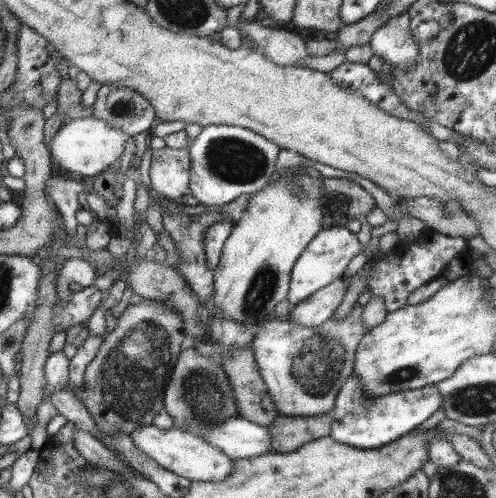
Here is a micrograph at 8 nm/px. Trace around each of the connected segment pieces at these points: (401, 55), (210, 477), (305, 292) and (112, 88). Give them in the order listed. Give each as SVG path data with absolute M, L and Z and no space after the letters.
M407 12L388 18L368 42L372 54L383 58L391 68L401 72L413 68L419 45L409 32L409 19Z
M155 425L137 427L131 431L133 444L152 458L154 462L164 470L176 476L187 478L190 482L220 482L231 472L231 460L226 458L223 452L207 444L203 438L199 438L186 430L177 428L159 429Z
M331 226L331 230L323 230L323 234L319 234L319 238L311 238L310 244L299 254L291 269L288 293L286 294L289 307L294 307L315 291L327 286L329 282L344 276L348 262L364 250L364 246L359 244L355 235L346 227Z
M99 85L91 111L93 117L120 129L127 137L150 132L157 121L153 107L143 95L119 85Z

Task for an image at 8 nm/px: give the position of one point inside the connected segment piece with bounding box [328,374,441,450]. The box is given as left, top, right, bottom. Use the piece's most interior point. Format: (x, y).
(385, 418)

